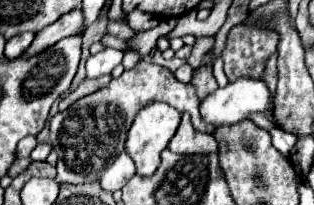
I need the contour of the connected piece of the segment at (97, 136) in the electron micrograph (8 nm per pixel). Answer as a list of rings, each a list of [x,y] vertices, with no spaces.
[[[140,60],[132,70],[124,70],[120,78],[112,78],[108,86],[96,90],[68,110],[58,112],[50,122],[52,148],[58,152],[58,182],[86,184],[100,180],[102,172],[110,166],[110,160],[124,150],[128,130],[134,122],[134,116],[152,102],[168,102],[178,112],[190,112],[194,128],[198,131],[214,134],[216,126],[204,124],[200,116],[200,100],[192,84],[182,84],[174,78],[168,68]]]

